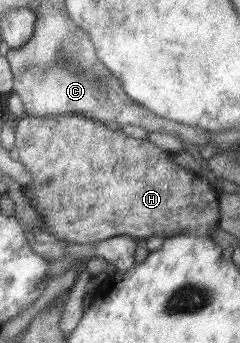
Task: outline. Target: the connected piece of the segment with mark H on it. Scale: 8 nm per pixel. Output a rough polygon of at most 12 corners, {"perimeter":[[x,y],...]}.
{"perimeter":[[84,115],[17,119],[59,240],[209,236],[221,194]]}

